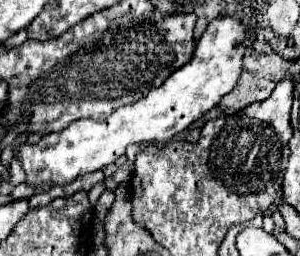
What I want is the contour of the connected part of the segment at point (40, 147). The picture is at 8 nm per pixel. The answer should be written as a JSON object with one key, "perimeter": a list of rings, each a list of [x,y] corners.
{"perimeter":[[[218,17],[218,19],[210,21],[206,31],[202,33],[198,45],[196,45],[192,61],[186,67],[180,67],[178,71],[174,71],[174,75],[170,75],[170,79],[166,79],[166,83],[162,87],[150,89],[150,93],[146,97],[142,97],[142,101],[136,101],[136,103],[130,103],[130,105],[124,105],[124,107],[116,109],[104,121],[94,121],[94,119],[74,121],[58,133],[44,135],[34,145],[22,145],[16,151],[16,157],[22,161],[22,167],[28,175],[26,183],[28,185],[44,185],[44,183],[68,185],[84,173],[90,173],[90,171],[96,171],[96,169],[102,169],[102,167],[114,163],[120,155],[126,153],[126,147],[132,145],[132,143],[150,143],[150,141],[152,143],[168,143],[174,135],[188,129],[196,119],[200,119],[214,105],[218,105],[220,99],[236,87],[236,83],[240,79],[240,73],[242,73],[244,51],[246,51],[246,27],[240,19],[236,19],[236,17]]]}

